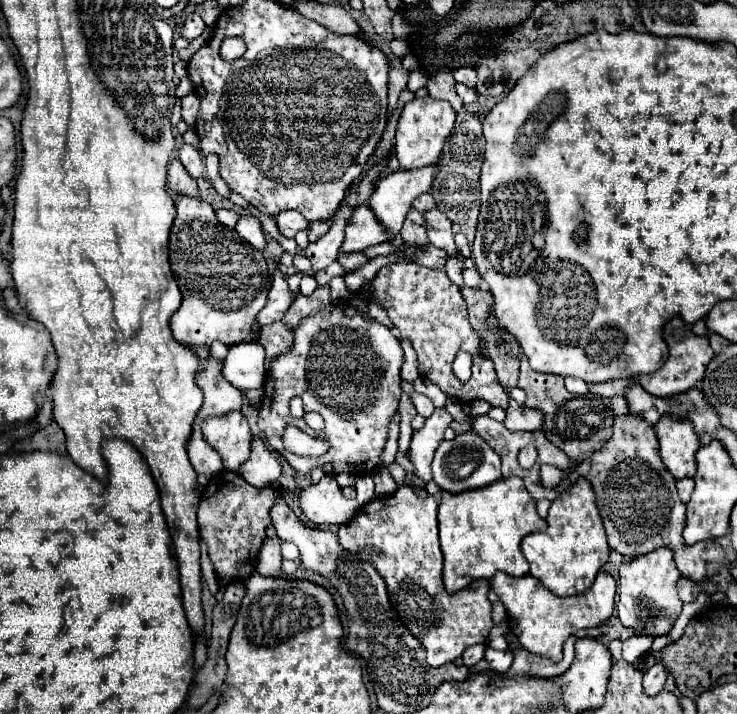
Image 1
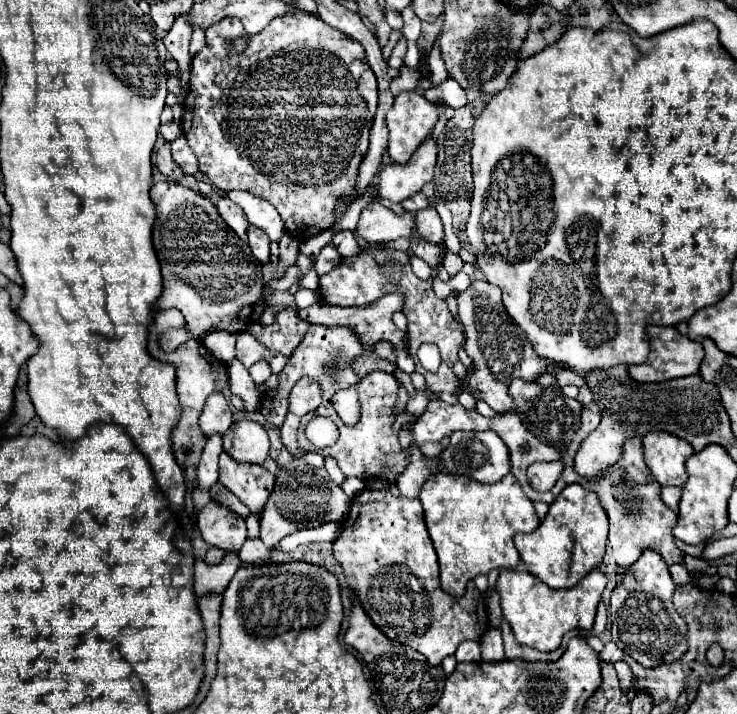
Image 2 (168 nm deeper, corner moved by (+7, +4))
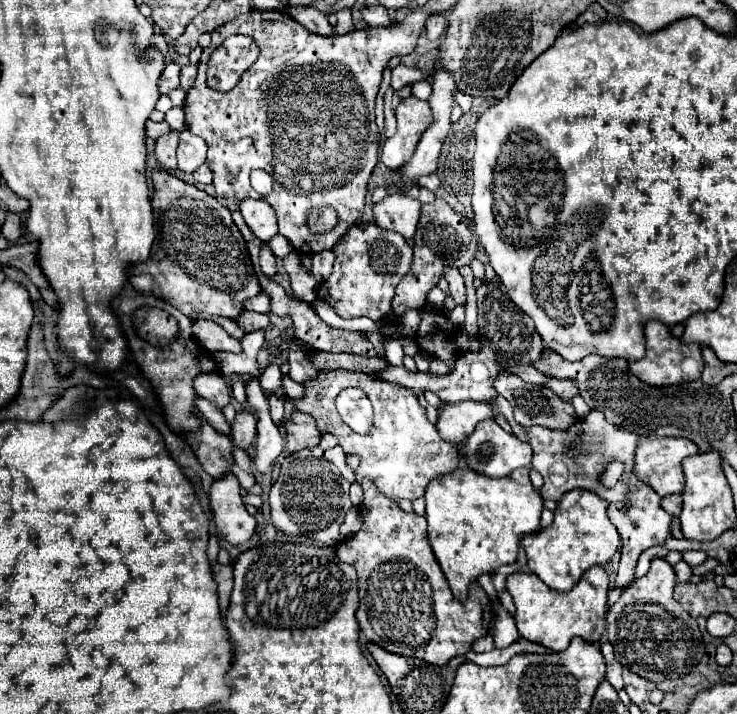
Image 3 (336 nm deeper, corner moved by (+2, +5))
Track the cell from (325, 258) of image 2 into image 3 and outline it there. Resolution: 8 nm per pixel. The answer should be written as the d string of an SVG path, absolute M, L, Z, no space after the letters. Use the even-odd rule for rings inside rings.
M331 250L313 254L313 268L311 268L311 274L315 276L317 282L329 278L329 274L331 274L331 270L333 270L333 260L335 260L335 254L333 254Z

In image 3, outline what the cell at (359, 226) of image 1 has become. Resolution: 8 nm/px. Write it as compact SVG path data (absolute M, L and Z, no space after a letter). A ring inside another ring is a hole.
M389 194L385 200L373 206L375 222L377 226L385 230L395 230L403 238L413 238L419 214L421 214L421 202L409 198L407 194Z

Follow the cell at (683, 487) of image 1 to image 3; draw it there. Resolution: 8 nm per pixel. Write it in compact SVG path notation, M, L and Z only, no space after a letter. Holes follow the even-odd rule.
M673 494L673 496L665 496L661 498L661 506L667 514L671 516L679 516L681 514L681 496L679 494Z

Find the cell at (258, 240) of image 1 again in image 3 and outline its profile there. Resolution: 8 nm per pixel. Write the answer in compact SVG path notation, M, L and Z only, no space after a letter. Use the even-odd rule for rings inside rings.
M261 248L261 270L265 276L275 276L277 274L277 268L275 268L275 256L271 254L269 248Z

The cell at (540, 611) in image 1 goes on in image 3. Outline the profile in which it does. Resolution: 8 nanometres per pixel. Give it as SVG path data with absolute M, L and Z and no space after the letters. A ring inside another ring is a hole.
M597 566L589 568L581 580L569 592L555 592L547 588L535 574L511 574L507 578L507 590L515 600L515 620L521 638L541 644L547 650L561 652L567 650L573 636L579 636L587 642L599 642L605 632L605 612L607 612L607 592L609 576Z

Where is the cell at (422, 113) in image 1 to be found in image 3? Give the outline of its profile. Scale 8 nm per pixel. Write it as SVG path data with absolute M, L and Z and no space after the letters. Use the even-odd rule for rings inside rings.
M409 96L399 102L395 108L397 116L397 132L387 138L381 148L381 160L387 168L401 168L415 152L415 146L421 134L431 124L431 108L429 102L423 102L415 96Z

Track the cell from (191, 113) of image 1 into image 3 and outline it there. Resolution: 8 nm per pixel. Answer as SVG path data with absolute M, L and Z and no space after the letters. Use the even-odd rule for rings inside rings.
M167 62L163 72L161 72L161 78L159 78L159 90L161 94L167 94L169 90L173 88L179 88L179 66L175 62Z

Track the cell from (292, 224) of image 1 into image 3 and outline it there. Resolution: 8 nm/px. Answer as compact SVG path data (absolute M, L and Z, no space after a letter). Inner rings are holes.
M243 200L241 206L241 216L247 222L247 226L251 228L251 232L259 238L259 240L269 240L277 234L277 218L275 218L275 210L265 204L263 200Z

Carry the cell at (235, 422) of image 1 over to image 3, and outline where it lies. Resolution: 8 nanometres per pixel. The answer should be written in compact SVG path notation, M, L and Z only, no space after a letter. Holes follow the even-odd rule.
M201 372L201 374L197 374L197 380L193 380L193 388L199 396L207 398L209 402L213 402L219 408L223 408L231 400L229 386L219 372Z

